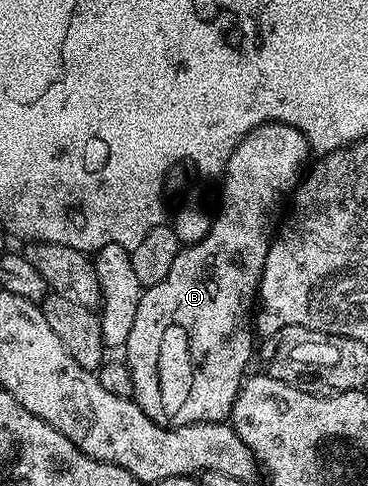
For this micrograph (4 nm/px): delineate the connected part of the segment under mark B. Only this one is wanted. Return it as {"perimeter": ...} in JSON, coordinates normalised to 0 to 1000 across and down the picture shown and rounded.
{"perimeter":[[[717,253],[679,270],[674,278],[663,278],[649,290],[649,298],[628,315],[628,323],[611,342],[606,366],[598,370],[598,374],[603,372],[601,436],[592,432],[582,440],[579,461],[563,479],[563,488],[552,488],[552,496],[538,500],[495,506],[476,529],[476,539],[465,545],[465,562],[454,562],[454,570],[443,570],[443,578],[432,578],[432,586],[410,586],[386,597],[375,636],[367,638],[367,656],[359,663],[353,691],[345,693],[345,702],[334,712],[334,726],[340,726],[334,743],[348,751],[356,767],[361,821],[378,833],[378,842],[389,842],[389,850],[399,850],[399,858],[410,858],[410,866],[421,866],[446,879],[495,879],[522,870],[598,870],[630,856],[633,827],[644,823],[644,813],[655,807],[655,790],[671,772],[666,753],[674,751],[677,737],[685,730],[690,737],[693,730],[693,706],[688,714],[693,681],[682,671],[682,658],[693,648],[693,617],[701,613],[709,588],[709,556],[720,549],[726,537],[736,486],[758,467],[753,418],[769,416],[772,409],[777,416],[807,391],[807,381],[818,374],[823,354],[834,344],[829,325],[837,319],[845,319],[845,305],[829,276],[777,253]]]}

